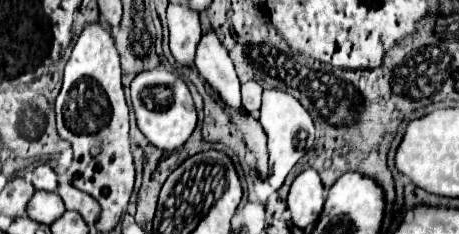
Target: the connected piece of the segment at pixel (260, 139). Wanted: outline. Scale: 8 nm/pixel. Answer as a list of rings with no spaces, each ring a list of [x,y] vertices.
[[[233,114],[231,120],[237,126],[237,130],[243,134],[243,140],[245,140],[247,148],[255,154],[257,170],[261,172],[261,178],[265,180],[265,176],[267,176],[267,156],[265,156],[265,134],[261,132],[261,126],[249,114],[245,114],[245,116]]]

